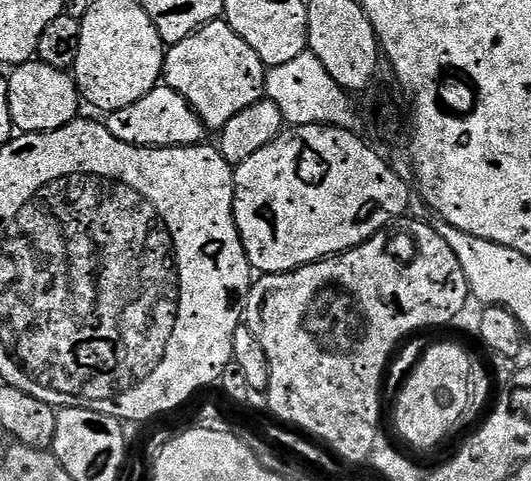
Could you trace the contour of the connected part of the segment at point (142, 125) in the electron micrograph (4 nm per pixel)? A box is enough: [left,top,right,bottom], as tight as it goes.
[104,84,207,146]

